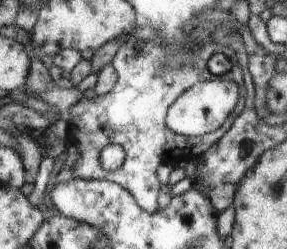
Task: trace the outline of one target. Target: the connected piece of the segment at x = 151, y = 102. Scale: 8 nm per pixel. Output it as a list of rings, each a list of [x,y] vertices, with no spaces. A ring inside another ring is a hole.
[[[140,22],[129,37],[122,40],[117,53],[112,60],[117,83],[109,93],[86,99],[83,95],[71,111],[73,120],[68,123],[68,139],[66,161],[57,177],[57,182],[67,182],[75,179],[106,180],[129,191],[133,200],[138,203],[146,213],[153,214],[158,211],[158,194],[166,188],[157,178],[158,165],[172,164],[179,166],[189,159],[193,149],[193,139],[189,143],[189,136],[184,137],[170,131],[166,127],[166,116],[169,107],[186,91],[197,83],[210,80],[233,81],[238,86],[238,101],[234,111],[229,115],[229,121],[219,129],[221,133],[205,135],[199,139],[199,157],[201,151],[209,149],[211,145],[219,142],[219,137],[224,135],[233,124],[233,121],[244,109],[246,88],[242,77],[242,67],[238,63],[235,51],[220,42],[211,41],[202,49],[197,49],[192,55],[189,64],[176,64],[169,70],[160,67],[158,56],[162,51],[159,37],[147,25]],[[222,53],[231,61],[231,71],[224,75],[215,76],[209,72],[207,63],[211,57]],[[110,144],[119,145],[126,154],[124,165],[116,171],[105,171],[101,167],[99,157],[101,151]]]

